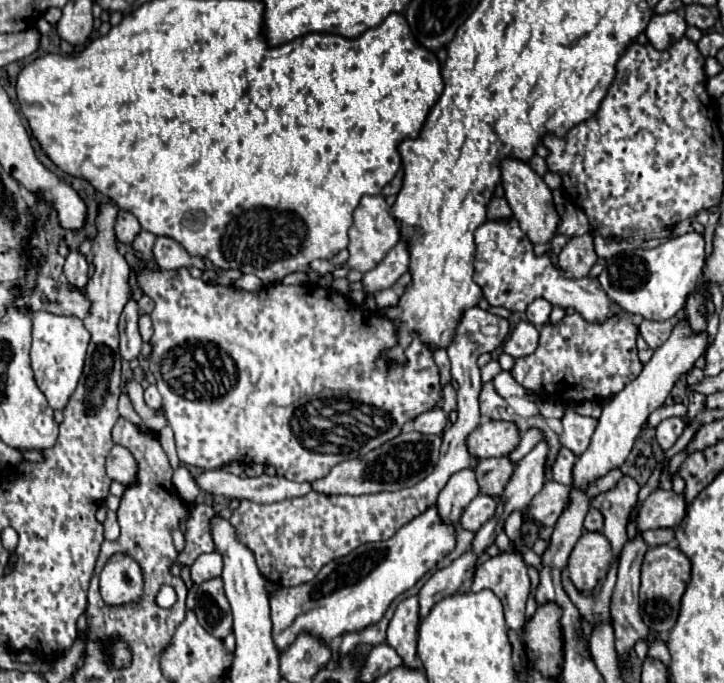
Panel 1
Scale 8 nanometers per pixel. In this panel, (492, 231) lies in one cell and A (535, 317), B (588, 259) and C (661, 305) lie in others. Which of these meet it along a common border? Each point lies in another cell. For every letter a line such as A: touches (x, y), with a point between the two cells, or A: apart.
A: touches (535, 299)
B: touches (568, 277)
C: touches (606, 294)

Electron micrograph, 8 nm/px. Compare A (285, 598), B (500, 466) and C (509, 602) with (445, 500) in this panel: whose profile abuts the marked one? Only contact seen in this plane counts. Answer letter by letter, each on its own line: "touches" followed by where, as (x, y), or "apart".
A: touches (443, 517)
B: touches (476, 480)
C: apart

